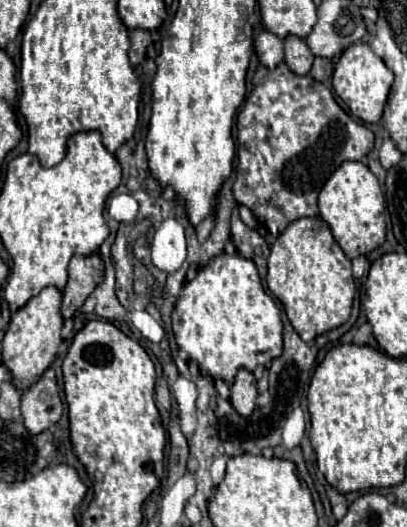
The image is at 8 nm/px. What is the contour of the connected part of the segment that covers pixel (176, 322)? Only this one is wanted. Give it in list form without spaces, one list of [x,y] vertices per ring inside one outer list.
[[[220,254],[212,258],[204,268],[198,270],[196,278],[182,288],[182,296],[172,312],[172,332],[180,350],[184,350],[192,362],[198,364],[200,372],[210,378],[220,378],[232,386],[238,370],[254,372],[256,366],[268,368],[274,358],[282,354],[282,320],[274,300],[264,292],[258,270],[252,260],[238,254]]]

